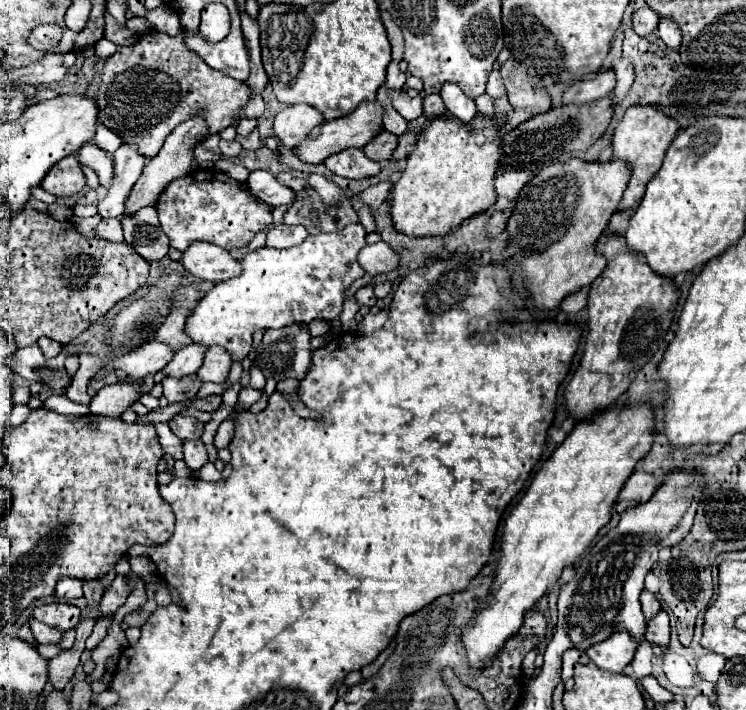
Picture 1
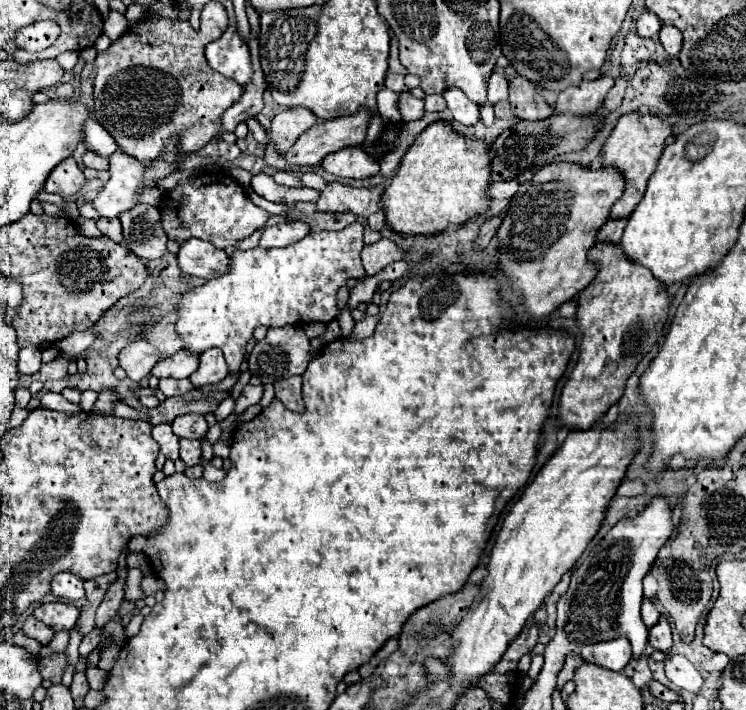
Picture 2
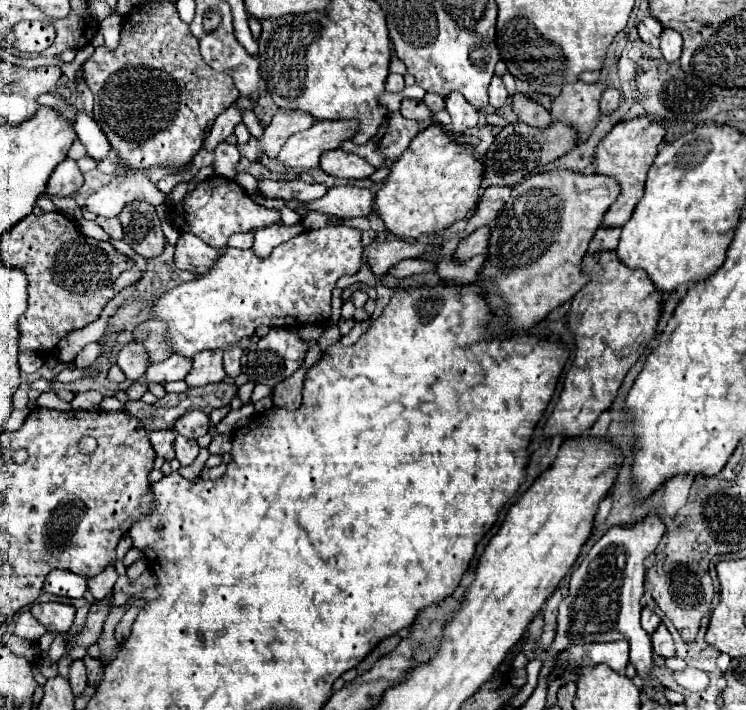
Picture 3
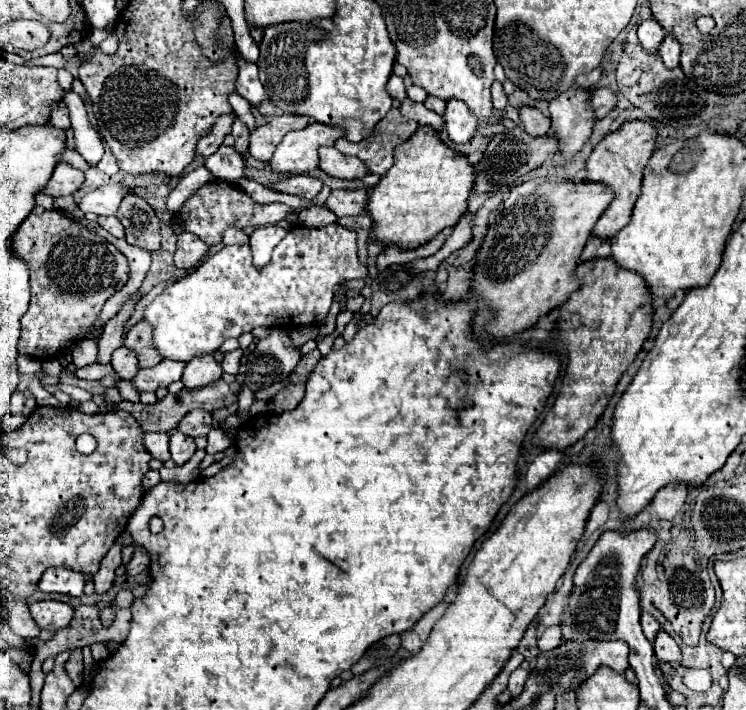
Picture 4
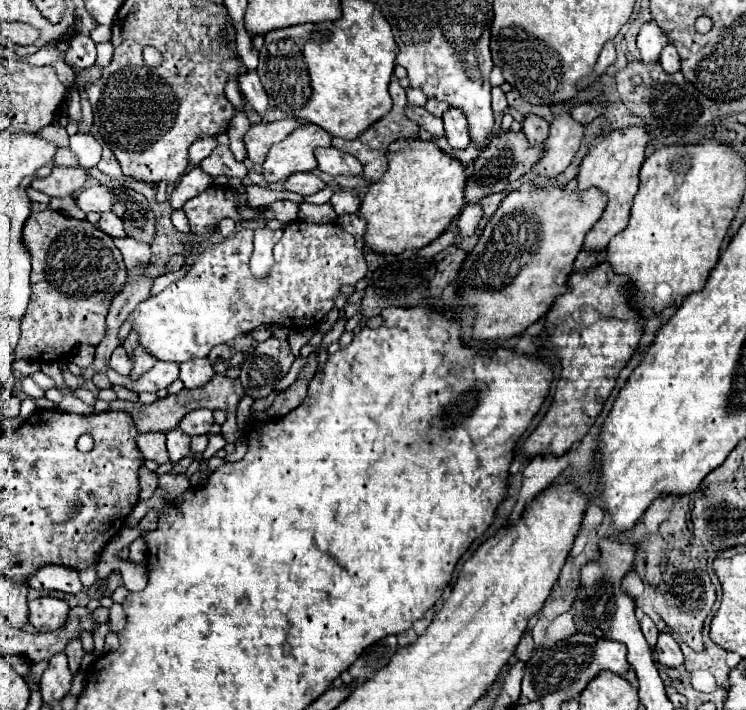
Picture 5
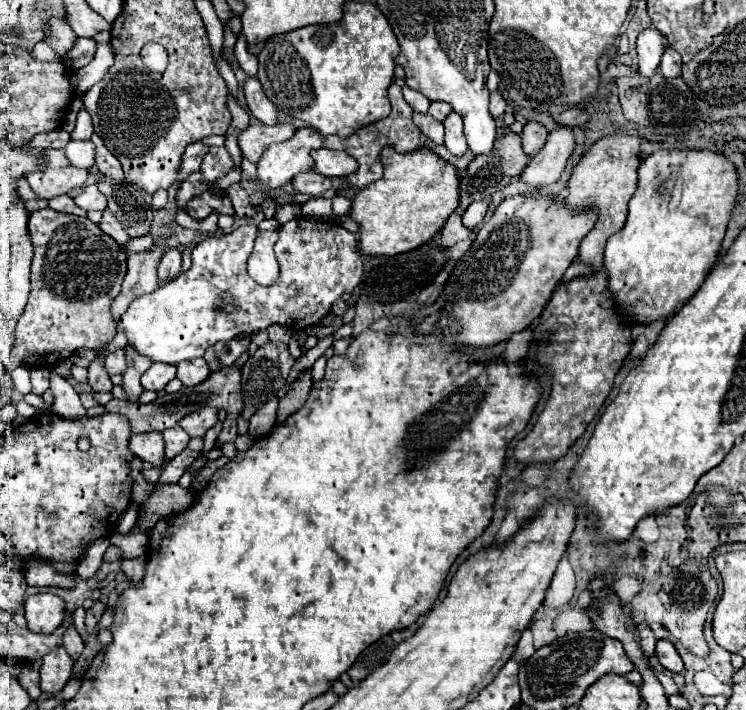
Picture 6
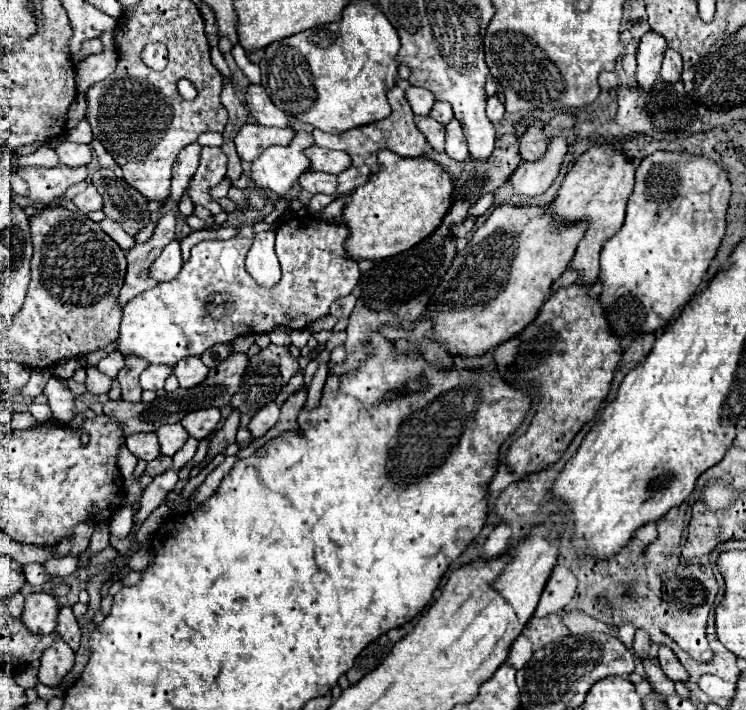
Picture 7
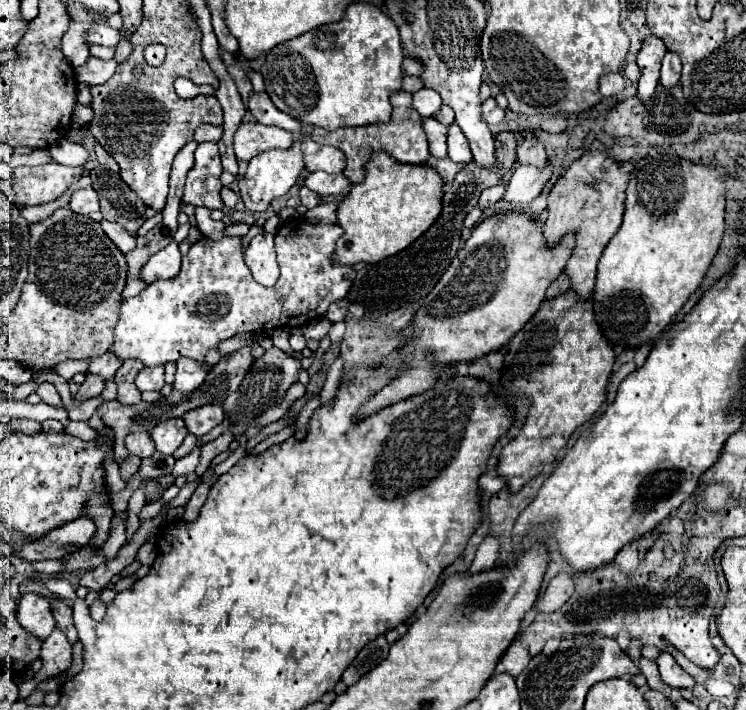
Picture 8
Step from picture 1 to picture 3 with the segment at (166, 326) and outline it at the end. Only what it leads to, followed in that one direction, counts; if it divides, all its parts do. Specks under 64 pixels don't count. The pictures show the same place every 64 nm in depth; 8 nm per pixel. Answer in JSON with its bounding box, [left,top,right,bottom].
[132,320,172,364]

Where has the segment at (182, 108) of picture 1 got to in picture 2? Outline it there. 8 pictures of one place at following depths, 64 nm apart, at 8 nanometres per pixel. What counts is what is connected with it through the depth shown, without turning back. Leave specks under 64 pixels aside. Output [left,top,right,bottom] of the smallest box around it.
[94,4,244,164]

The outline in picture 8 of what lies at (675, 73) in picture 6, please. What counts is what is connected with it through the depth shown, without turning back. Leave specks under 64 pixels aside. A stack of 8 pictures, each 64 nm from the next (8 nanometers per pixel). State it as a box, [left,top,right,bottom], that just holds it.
[660,52,682,88]

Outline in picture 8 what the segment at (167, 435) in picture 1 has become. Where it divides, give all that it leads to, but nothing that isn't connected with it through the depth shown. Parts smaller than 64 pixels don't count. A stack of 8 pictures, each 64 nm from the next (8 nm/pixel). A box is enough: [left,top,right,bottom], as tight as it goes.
[124,432,156,458]

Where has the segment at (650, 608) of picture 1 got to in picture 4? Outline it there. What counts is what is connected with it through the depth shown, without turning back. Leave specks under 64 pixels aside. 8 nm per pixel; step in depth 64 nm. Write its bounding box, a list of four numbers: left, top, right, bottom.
[642,614,660,644]

